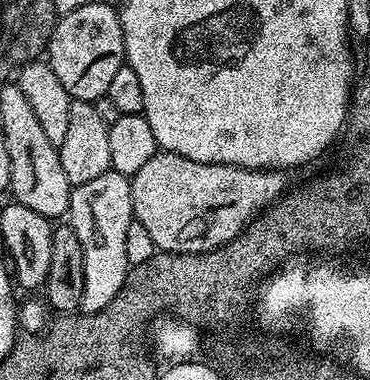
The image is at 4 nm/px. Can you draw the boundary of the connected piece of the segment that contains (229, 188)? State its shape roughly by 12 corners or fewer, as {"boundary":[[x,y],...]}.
{"boundary":[[158,150],[131,177],[158,252],[224,247],[287,190]]}

